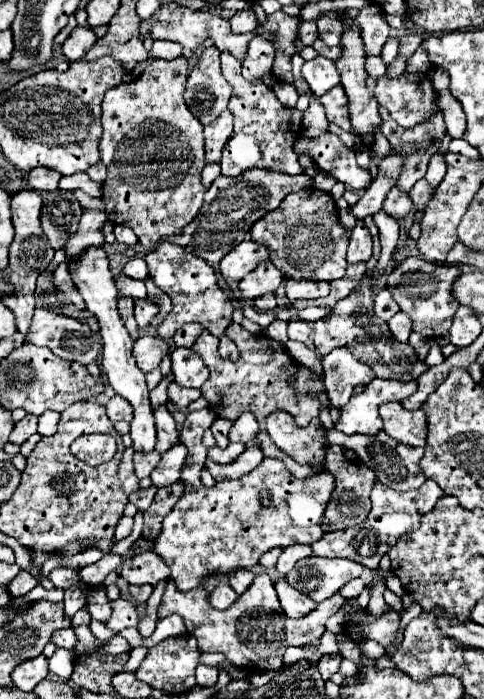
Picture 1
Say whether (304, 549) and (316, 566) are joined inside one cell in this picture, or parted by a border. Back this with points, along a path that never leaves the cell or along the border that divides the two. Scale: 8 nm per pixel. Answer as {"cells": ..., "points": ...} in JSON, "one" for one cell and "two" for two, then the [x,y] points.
{"cells":"two","points":[[286,575],[295,567],[297,561],[306,559],[313,554]]}

